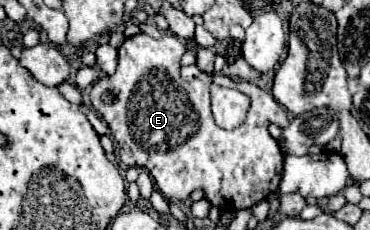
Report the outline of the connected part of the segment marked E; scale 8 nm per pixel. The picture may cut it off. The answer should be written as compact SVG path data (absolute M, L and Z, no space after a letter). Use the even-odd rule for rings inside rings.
M163 31L159 39L149 37L147 33L127 37L119 47L119 65L115 75L101 77L91 87L91 105L107 121L113 139L119 143L119 159L125 165L145 167L155 179L159 191L167 199L187 199L195 189L205 189L209 203L217 205L223 211L239 211L253 207L255 203L267 199L271 193L277 191L283 173L283 155L279 143L269 135L269 121L283 129L287 127L289 117L281 109L281 105L273 99L273 95L259 89L255 83L233 81L225 75L211 75L204 72L201 72L195 81L183 81L179 71L181 71L181 57L185 51L187 51L185 41L179 39L177 35L171 35L169 31ZM215 82L220 86L239 89L251 99L245 123L233 131L225 131L217 127L213 121L209 88ZM107 93L115 97L111 103L103 101L103 95Z

